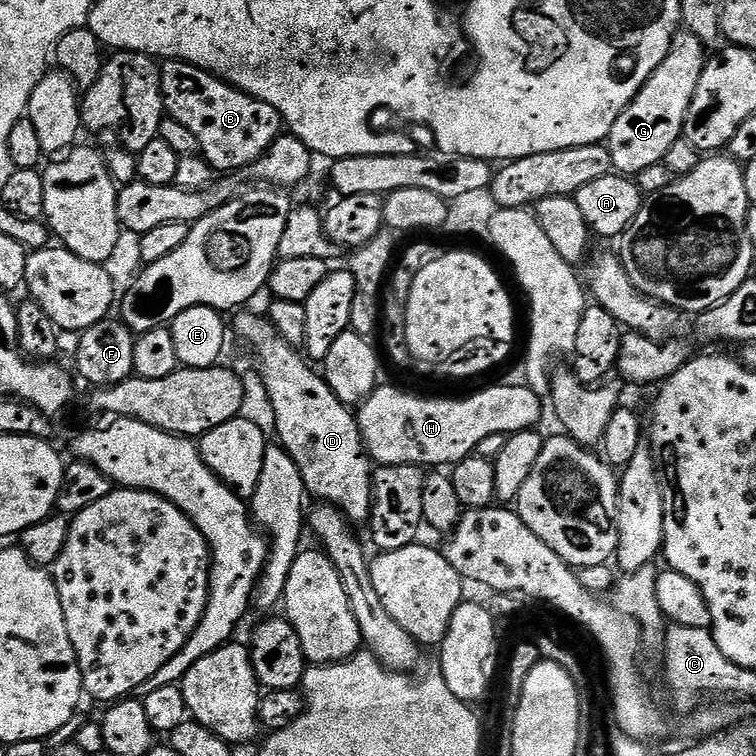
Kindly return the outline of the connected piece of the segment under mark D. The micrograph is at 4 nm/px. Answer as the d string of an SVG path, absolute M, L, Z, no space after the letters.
M244 310L237 315L241 316L236 320L236 332L256 351L256 360L260 363L260 376L264 379L264 388L268 391L269 402L272 403L272 416L276 419L276 432L280 435L278 443L287 450L290 458L294 458L302 474L305 493L311 499L313 496L313 501L339 508L343 516L353 525L359 526L363 520L365 523L372 515L374 461L364 447L364 440L360 437L360 426L353 409L341 402L332 393L323 375L317 369L315 372L312 369L315 367L293 345L287 344L280 337L267 315L255 316L248 311L252 310Z

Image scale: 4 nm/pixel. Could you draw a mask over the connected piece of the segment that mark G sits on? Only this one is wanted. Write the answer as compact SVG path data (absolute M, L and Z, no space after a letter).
M681 30L672 38L672 49L666 54L662 66L650 74L650 78L642 86L642 90L622 110L618 122L610 130L607 138L613 169L617 173L634 178L646 166L654 166L663 161L666 150L681 139L686 110L690 110L690 102L694 98L694 90L698 90L698 78L702 78L702 70L706 63L706 49L694 34Z

